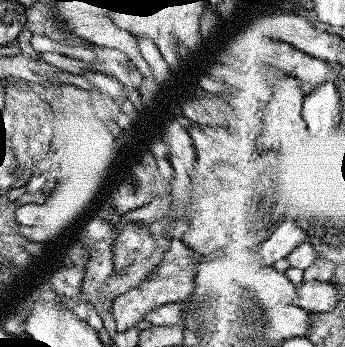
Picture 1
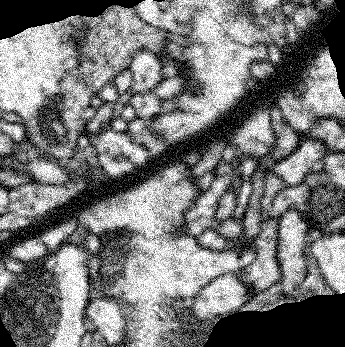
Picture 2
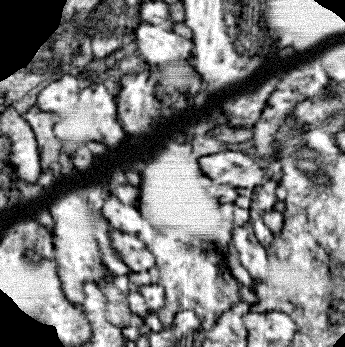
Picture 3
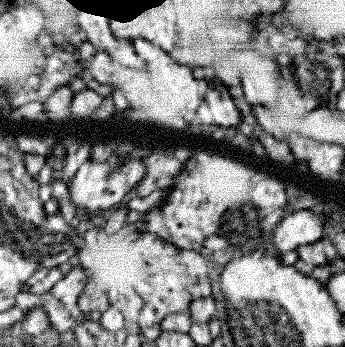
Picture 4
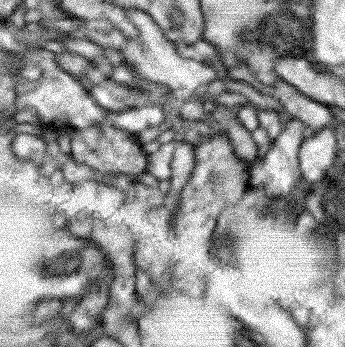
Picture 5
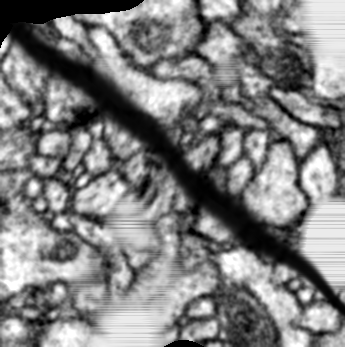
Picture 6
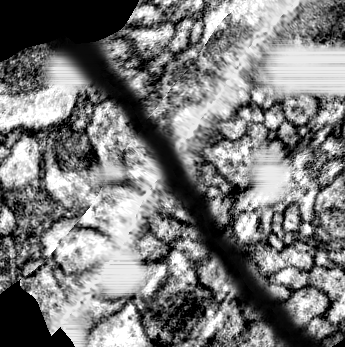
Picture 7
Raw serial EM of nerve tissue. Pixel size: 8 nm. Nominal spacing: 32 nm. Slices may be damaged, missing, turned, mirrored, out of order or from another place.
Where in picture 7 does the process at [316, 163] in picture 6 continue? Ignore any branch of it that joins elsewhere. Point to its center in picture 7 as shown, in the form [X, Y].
[79, 249]

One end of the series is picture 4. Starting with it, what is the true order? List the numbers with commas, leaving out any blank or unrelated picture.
4, 7, 2, 3, 5, 1, 6

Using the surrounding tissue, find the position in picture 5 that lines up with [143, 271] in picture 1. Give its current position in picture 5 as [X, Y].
[160, 288]

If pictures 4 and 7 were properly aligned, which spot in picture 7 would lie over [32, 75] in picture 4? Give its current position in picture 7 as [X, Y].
[341, 206]

